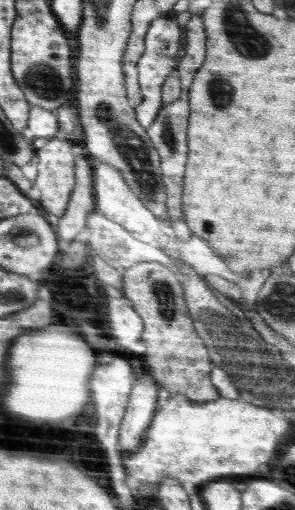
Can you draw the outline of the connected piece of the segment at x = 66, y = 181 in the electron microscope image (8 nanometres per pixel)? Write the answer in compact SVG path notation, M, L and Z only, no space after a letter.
M52 138L43 148L36 152L36 155L39 156L38 174L37 178L32 181L32 185L35 185L41 191L38 203L43 205L38 211L45 209L45 211L61 217L65 213L74 188L73 167L75 165L73 163L75 163L76 153L73 151L72 143L69 140Z

